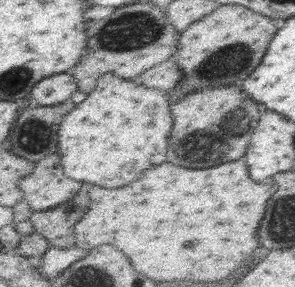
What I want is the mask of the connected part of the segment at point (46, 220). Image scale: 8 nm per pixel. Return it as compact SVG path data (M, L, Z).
M85 183L83 191L73 195L69 201L43 211L32 211L30 220L34 225L34 233L47 239L50 247L71 247L76 245L74 225L89 209L89 189Z

